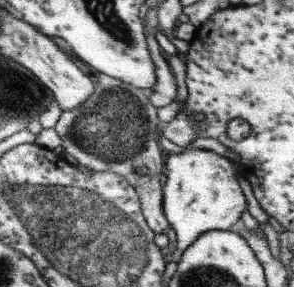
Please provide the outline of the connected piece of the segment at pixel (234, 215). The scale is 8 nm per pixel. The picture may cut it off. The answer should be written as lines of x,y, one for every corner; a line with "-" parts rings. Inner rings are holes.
188,147
182,153
169,154
165,161
167,168
167,181
163,186
163,211
170,223
170,227
175,229
177,249
183,251
195,238
211,230
228,230
239,221
244,211
247,211
247,198
239,186
237,175
239,174
238,163
228,160
211,150

